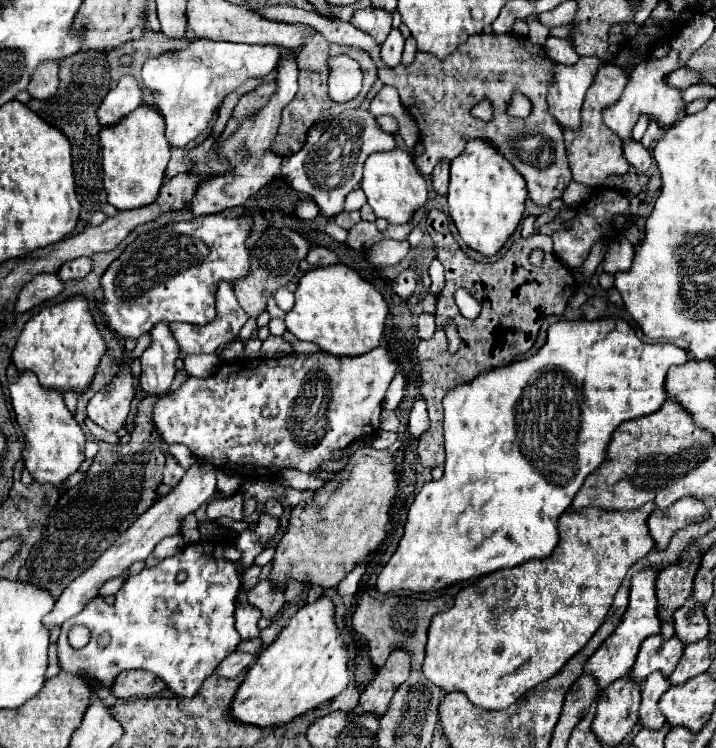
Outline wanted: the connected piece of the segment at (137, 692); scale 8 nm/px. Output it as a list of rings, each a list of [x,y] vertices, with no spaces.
[[[125,670],[121,672],[113,684],[111,684],[111,694],[123,700],[129,700],[133,696],[141,696],[141,698],[149,698],[159,694],[165,688],[165,684],[161,686],[161,680],[145,670]]]

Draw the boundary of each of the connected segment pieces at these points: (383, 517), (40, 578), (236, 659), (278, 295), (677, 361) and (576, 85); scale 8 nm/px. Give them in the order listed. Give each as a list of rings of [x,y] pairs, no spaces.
[[[365,448],[343,470],[329,474],[327,482],[315,490],[309,502],[291,510],[289,526],[277,544],[271,580],[285,588],[289,578],[309,578],[323,588],[337,586],[345,574],[365,556],[369,556],[387,536],[389,512],[397,496],[395,458],[389,450]]]
[[[147,394],[137,406],[135,416],[135,428],[131,432],[131,442],[127,446],[99,446],[99,452],[91,464],[91,468],[85,472],[85,480],[73,488],[69,488],[65,494],[59,496],[55,510],[51,512],[41,540],[31,548],[27,558],[27,570],[29,570],[29,582],[49,590],[55,598],[67,588],[69,582],[73,582],[79,574],[83,574],[151,504],[155,502],[153,488],[161,482],[163,466],[165,466],[165,440],[161,438],[155,422],[153,422],[153,408],[161,396]]]
[[[233,652],[233,654],[229,654],[229,656],[219,664],[219,668],[215,668],[215,674],[217,674],[217,676],[223,676],[223,678],[237,678],[239,672],[245,670],[251,662],[253,662],[253,654]]]
[[[281,288],[275,293],[275,300],[283,311],[289,311],[294,306],[294,294],[286,288]]]
[[[601,318],[601,320],[559,320],[549,326],[547,330],[547,342],[539,348],[537,354],[515,360],[509,366],[495,368],[489,372],[483,372],[477,380],[463,384],[455,388],[447,398],[443,400],[445,408],[445,468],[441,480],[427,482],[421,492],[415,496],[413,504],[407,512],[407,524],[405,534],[391,556],[391,560],[383,566],[379,578],[377,578],[377,590],[379,592],[393,592],[393,590],[413,590],[413,592],[429,592],[429,590],[441,590],[445,586],[451,586],[461,580],[469,578],[481,578],[485,574],[491,574],[495,570],[513,568],[523,562],[529,562],[533,558],[545,558],[553,552],[553,548],[559,542],[557,534],[557,518],[571,506],[573,496],[581,488],[583,480],[605,460],[605,448],[609,442],[611,432],[625,420],[641,418],[647,414],[653,414],[661,408],[665,402],[665,376],[671,366],[681,366],[687,362],[687,352],[671,342],[667,344],[645,344],[637,338],[635,328],[623,320],[623,318]]]
[[[579,58],[579,62],[571,66],[567,64],[553,66],[553,82],[549,84],[547,104],[549,112],[561,126],[579,128],[581,124],[579,112],[583,106],[583,96],[591,86],[591,80],[599,64],[603,64],[603,60]]]

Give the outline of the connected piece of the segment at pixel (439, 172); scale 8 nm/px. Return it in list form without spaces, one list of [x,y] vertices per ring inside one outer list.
[[[443,160],[433,170],[433,186],[439,194],[445,194],[447,184],[449,184],[449,160]]]

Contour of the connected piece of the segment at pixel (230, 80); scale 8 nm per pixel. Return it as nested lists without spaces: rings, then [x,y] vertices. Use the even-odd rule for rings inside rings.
[[[209,38],[189,40],[185,48],[175,52],[165,52],[157,58],[149,58],[143,66],[143,84],[155,96],[155,108],[165,118],[165,134],[171,148],[183,148],[195,142],[207,124],[217,116],[217,108],[227,100],[229,94],[237,92],[251,78],[265,78],[275,70],[281,58],[281,48],[277,46],[255,46],[237,42],[217,42]]]

